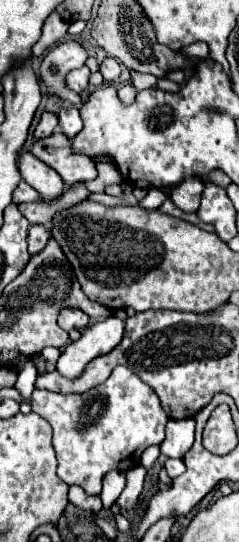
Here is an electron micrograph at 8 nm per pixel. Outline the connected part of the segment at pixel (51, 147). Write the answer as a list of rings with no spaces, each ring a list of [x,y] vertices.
[[[57,131],[51,137],[35,141],[31,153],[49,167],[53,167],[61,175],[65,185],[83,183],[97,177],[95,161],[85,155],[73,153],[71,139],[61,131]]]

